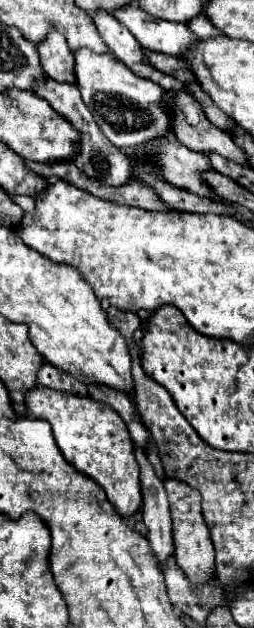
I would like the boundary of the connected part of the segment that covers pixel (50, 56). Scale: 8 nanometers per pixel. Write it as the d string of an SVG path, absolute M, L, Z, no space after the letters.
M50 32L42 44L38 44L42 70L58 82L76 82L74 56L60 32Z

